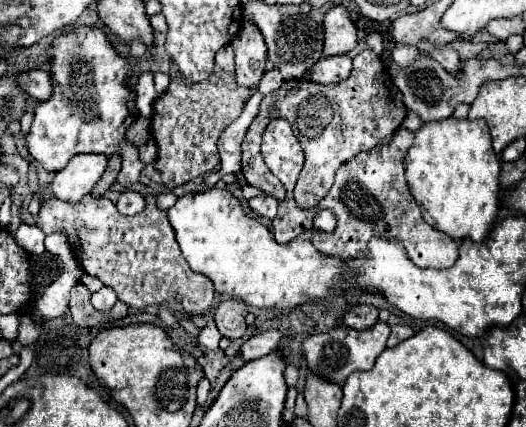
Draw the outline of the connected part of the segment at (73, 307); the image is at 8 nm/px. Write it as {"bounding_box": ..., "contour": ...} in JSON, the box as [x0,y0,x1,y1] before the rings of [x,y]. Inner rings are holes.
{"bounding_box":[69,283,127,329],"contour":[[[77,283],[71,289],[69,311],[71,311],[73,321],[77,323],[77,327],[81,327],[81,329],[93,329],[93,327],[101,327],[101,325],[105,325],[109,321],[123,319],[127,315],[127,305],[123,305],[121,301],[117,301],[111,311],[97,311],[91,305],[91,291],[83,283]]]}

